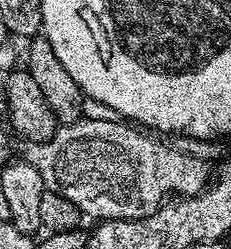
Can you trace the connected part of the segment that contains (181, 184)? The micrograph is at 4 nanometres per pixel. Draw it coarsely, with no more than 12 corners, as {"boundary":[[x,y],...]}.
{"boundary":[[80,119],[24,160],[98,222],[200,194],[207,161],[117,119]]}

